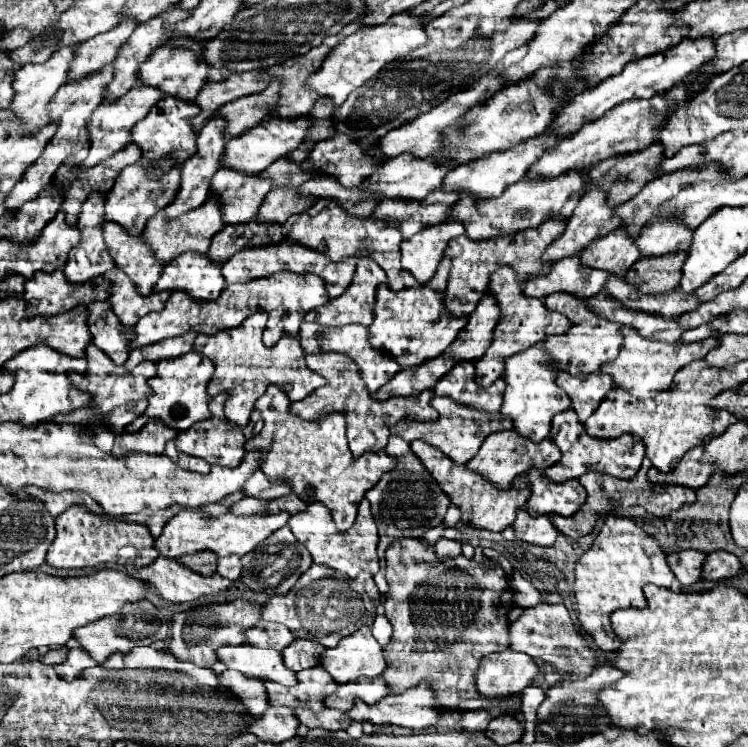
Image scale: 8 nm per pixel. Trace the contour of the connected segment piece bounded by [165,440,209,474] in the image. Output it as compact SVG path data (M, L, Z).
M173 440L167 444L165 454L167 454L177 466L181 466L181 468L185 468L185 470L199 472L199 474L207 474L207 470L209 470L209 464L203 462L203 458L195 458L195 456L189 456L189 454L179 452L179 450L175 448L175 442L173 442Z

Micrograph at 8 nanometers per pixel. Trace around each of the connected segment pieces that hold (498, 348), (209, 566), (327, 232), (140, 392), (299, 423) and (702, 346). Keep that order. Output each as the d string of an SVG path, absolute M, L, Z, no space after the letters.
M501 266L499 270L495 270L495 274L491 274L489 292L495 294L499 306L501 306L501 320L495 326L493 342L487 350L487 356L505 360L511 354L523 352L529 346L545 340L549 334L565 334L571 328L571 322L561 312L547 310L543 298L525 296L523 294L523 284L525 284L525 278L521 278L511 266Z
M199 550L187 558L181 558L181 560L185 566L189 566L191 570L205 574L205 576L211 576L217 570L217 554L211 550Z
M319 198L309 210L301 214L293 214L285 224L283 224L283 234L289 242L303 242L303 246L319 248L325 250L327 256L333 262L339 262L347 256L371 256L385 272L387 272L387 284L393 290L403 288L403 278L401 278L401 230L393 226L389 220L375 220L375 218L359 218L343 210L343 206L337 200L329 198Z
M95 344L87 346L87 362L89 368L85 374L73 374L73 384L87 384L87 392L93 394L93 404L95 406L85 406L67 414L57 414L53 420L55 422L67 422L67 424L79 424L79 426L87 426L89 422L101 422L105 418L105 422L115 428L115 432L123 432L123 428L127 424L131 424L135 418L139 418L143 414L143 410L147 408L147 400L153 394L151 386L147 384L149 378L145 376L135 376L131 372L127 372L123 366L117 366L103 350L99 350Z
M269 386L267 392L257 400L257 410L265 420L263 430L247 442L247 450L261 450L261 470L267 478L287 478L293 486L293 492L309 502L325 502L339 530L349 530L355 516L357 506L365 492L373 488L387 470L393 470L397 464L395 456L383 452L365 452L355 458L347 446L345 436L345 414L331 412L321 420L303 420L291 412L291 400L279 386Z
M621 326L621 332L625 336L625 342L621 346L619 356L613 362L607 362L607 366L601 366L599 372L611 374L615 384L625 386L635 398L647 398L647 396L651 396L651 392L667 390L673 382L673 376L683 366L687 366L695 358L703 358L711 348L717 347L719 342L715 337L700 342L681 342L681 340L677 340L677 342L657 342L657 340L643 338L631 326Z

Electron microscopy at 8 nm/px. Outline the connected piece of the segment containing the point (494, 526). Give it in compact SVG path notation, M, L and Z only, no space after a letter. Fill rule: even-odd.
M423 440L411 442L411 450L419 456L423 466L427 466L427 470L433 474L433 478L439 482L439 486L443 486L443 490L445 490L445 494L449 494L451 502L461 508L461 520L475 526L475 528L487 528L487 530L493 530L493 532L501 532L515 522L517 508L527 504L527 498L531 494L529 488L501 490L501 488L493 486L489 480L485 480L481 474L469 470L467 466L455 464L439 448L429 446Z

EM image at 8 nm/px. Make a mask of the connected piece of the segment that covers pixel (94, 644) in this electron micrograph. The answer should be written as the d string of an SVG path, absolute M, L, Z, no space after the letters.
M115 616L115 618L105 618L97 624L91 626L83 626L79 630L75 630L75 638L81 642L81 646L97 660L97 662L105 662L109 654L113 652L129 652L137 646L143 644L125 644L133 638L127 638L123 634L119 634L119 628L123 624L123 616Z

